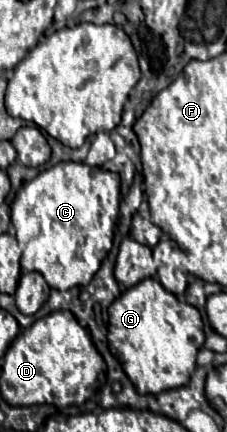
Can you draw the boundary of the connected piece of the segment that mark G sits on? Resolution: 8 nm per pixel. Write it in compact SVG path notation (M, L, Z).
M149 277L135 287L129 287L109 307L107 341L137 393L149 395L189 383L189 377L197 367L197 351L205 343L205 333L199 311L193 305L179 301L173 293L165 291L157 279Z

